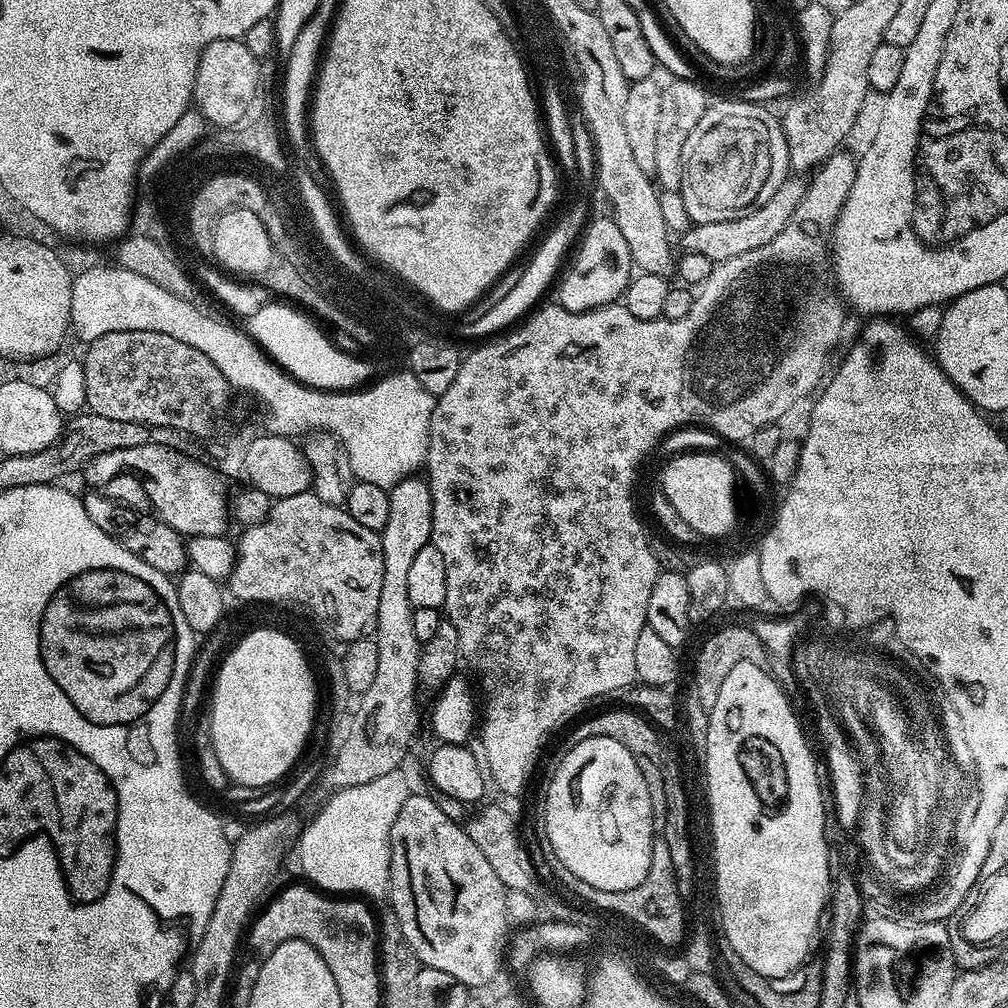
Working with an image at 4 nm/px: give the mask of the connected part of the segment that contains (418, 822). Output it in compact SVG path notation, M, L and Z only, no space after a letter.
M409 794L406 802L402 802L402 810L398 810L398 818L394 818L394 826L390 830L389 872L392 873L390 884L392 886L391 891L395 893L396 902L391 910L394 914L400 914L400 919L403 920L404 924L404 931L407 932L405 940L409 944L410 949L417 955L421 965L425 968L442 970L472 990L478 987L479 984L484 984L487 980L494 979L496 971L499 970L500 964L502 965L504 960L504 946L506 937L510 932L510 921L506 908L508 889L504 887L504 884L498 878L498 874L494 874L494 869L490 867L489 860L483 856L482 850L478 850L478 846L474 846L467 827L464 824L455 824L450 818L446 818L438 810L435 802L432 801L431 795L416 796L416 794Z

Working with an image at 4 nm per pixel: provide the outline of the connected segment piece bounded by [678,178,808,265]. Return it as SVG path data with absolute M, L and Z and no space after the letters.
M795 178L784 180L774 193L774 198L770 198L766 206L758 206L758 210L754 210L749 216L730 222L692 224L679 237L679 247L681 244L681 249L690 254L706 254L706 258L710 258L713 265L726 262L730 258L738 258L738 254L746 254L746 250L758 250L758 246L766 246L770 238L778 238L778 234L784 232L786 222L790 222L794 210L798 210L798 202L802 202L807 189L808 184L805 181Z

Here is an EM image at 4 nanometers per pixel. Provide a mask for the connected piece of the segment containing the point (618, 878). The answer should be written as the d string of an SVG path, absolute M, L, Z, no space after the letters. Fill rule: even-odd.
M591 736L585 740L577 740L571 745L573 748L560 760L557 768L553 767L550 772L550 779L544 789L542 797L542 832L554 846L554 854L566 866L569 877L586 882L589 888L617 892L618 890L630 890L638 886L646 878L650 870L650 858L652 857L652 837L654 836L654 814L650 802L650 790L646 786L646 778L640 769L640 761L635 752L631 752L623 739L615 736Z

